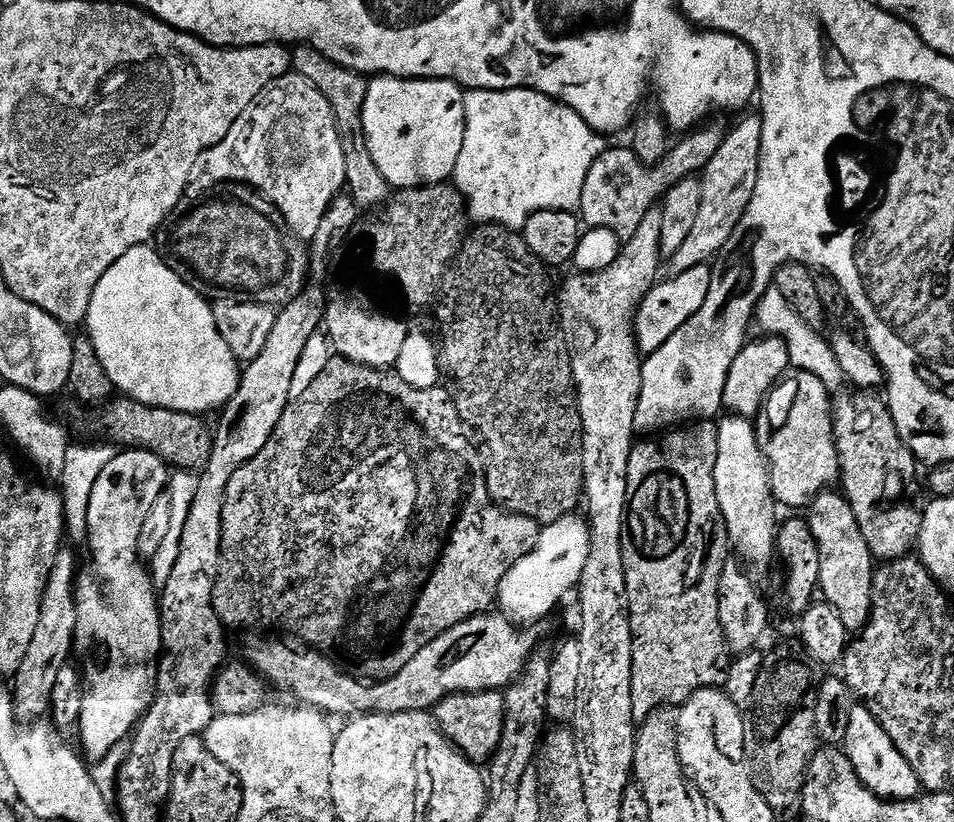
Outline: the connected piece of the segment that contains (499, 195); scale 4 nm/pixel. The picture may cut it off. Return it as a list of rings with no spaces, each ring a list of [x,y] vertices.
[[[508,88],[506,92],[486,92],[483,90],[472,90],[464,97],[464,121],[466,122],[466,134],[464,135],[464,145],[462,146],[462,154],[458,158],[458,166],[456,167],[456,175],[454,177],[454,186],[459,189],[460,195],[466,201],[466,211],[473,221],[476,220],[480,224],[488,224],[491,220],[497,220],[497,225],[503,226],[509,231],[521,231],[527,220],[538,211],[554,210],[554,211],[577,211],[581,204],[582,187],[585,185],[586,176],[594,162],[606,150],[603,135],[593,130],[592,127],[586,125],[586,121],[580,124],[582,117],[576,120],[579,112],[572,116],[575,112],[572,108],[569,112],[564,112],[564,102],[556,101],[548,95],[532,89],[514,89]]]

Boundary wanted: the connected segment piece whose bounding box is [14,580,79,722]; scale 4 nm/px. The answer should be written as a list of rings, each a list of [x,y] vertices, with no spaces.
[[[58,580],[47,592],[45,605],[42,606],[41,623],[34,633],[34,639],[28,650],[24,662],[17,668],[16,700],[20,716],[26,722],[38,722],[42,716],[47,717],[51,711],[51,694],[54,692],[60,669],[69,663],[70,652],[74,644],[74,636],[79,629],[77,601],[70,583]]]

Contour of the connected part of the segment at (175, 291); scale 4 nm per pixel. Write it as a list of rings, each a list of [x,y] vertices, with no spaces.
[[[139,244],[138,247],[131,247],[99,279],[98,286],[95,287],[94,294],[91,296],[90,306],[84,319],[84,326],[88,328],[88,334],[92,340],[94,350],[96,352],[95,359],[97,363],[105,370],[109,376],[113,387],[117,391],[124,391],[127,397],[137,399],[139,402],[148,405],[149,407],[170,409],[172,412],[194,413],[196,415],[207,413],[206,410],[218,408],[237,397],[240,389],[240,380],[242,370],[239,360],[236,359],[229,344],[225,342],[225,338],[218,329],[218,324],[214,316],[213,305],[206,302],[205,298],[186,281],[182,280],[163,260],[159,252],[152,248],[153,245]]]

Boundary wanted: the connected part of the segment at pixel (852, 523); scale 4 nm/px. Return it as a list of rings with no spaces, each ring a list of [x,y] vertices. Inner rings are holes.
[[[821,492],[810,505],[812,532],[821,554],[819,591],[824,592],[826,603],[838,610],[849,634],[859,634],[872,619],[874,559],[847,495],[837,492]]]

